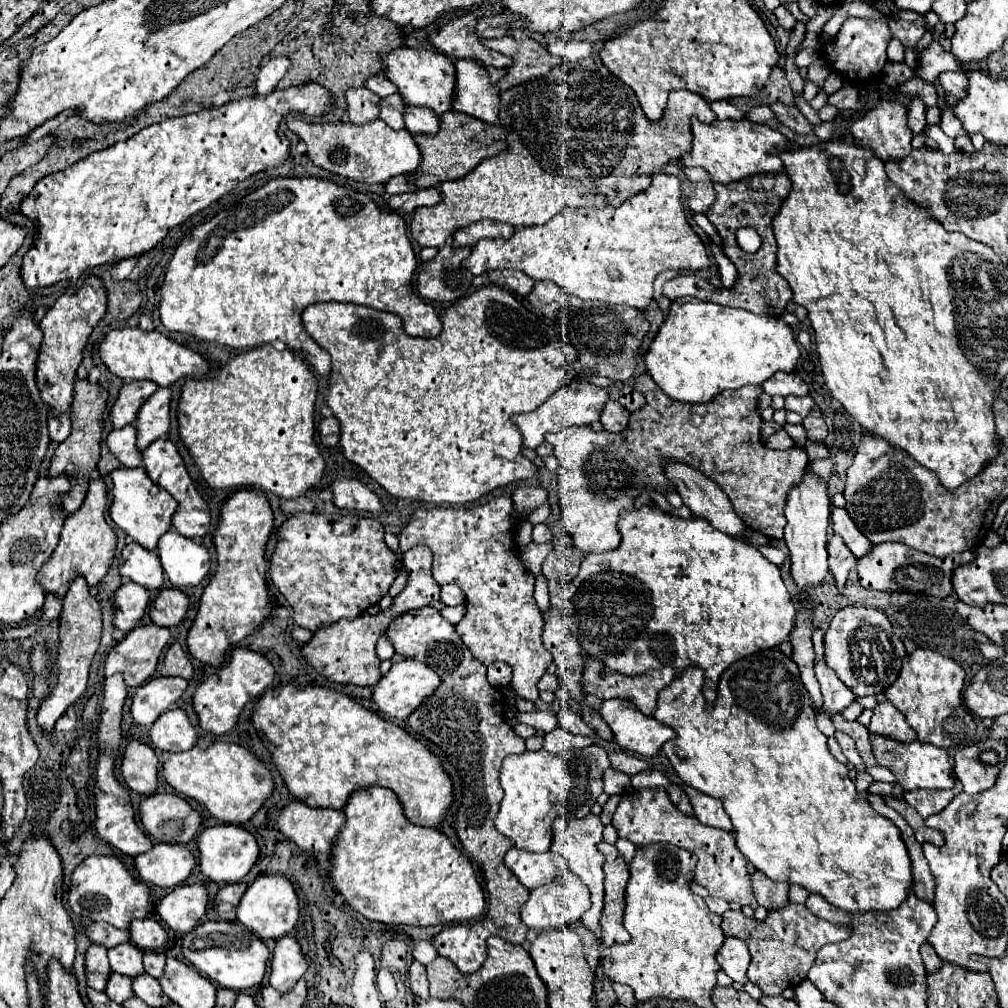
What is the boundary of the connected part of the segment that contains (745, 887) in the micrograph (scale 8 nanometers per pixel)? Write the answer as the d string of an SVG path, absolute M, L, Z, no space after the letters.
M665 788L653 790L627 790L621 796L621 802L613 814L611 822L619 834L619 838L631 840L633 844L651 844L651 842L669 842L693 852L699 862L695 868L695 882L705 886L711 896L721 898L725 902L737 902L741 906L757 908L757 900L753 896L747 860L735 846L735 836L727 830L711 828L701 824L695 816L687 816L675 808L675 804L667 798Z

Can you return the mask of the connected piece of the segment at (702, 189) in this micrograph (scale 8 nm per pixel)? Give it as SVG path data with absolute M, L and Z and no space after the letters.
M683 168L683 172L691 180L691 196L687 200L687 206L693 212L705 212L711 206L711 202L715 202L711 178L701 168Z

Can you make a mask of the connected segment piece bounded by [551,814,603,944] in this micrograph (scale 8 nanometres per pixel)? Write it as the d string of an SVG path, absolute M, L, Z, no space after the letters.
M587 814L585 818L557 818L555 820L555 836L553 836L553 846L551 850L561 854L569 868L589 886L591 890L591 908L589 912L583 914L583 924L595 934L597 942L601 944L601 928L599 928L599 916L603 910L603 854L597 850L597 844L601 842L601 832L603 832L603 824L599 820L599 816L595 814Z

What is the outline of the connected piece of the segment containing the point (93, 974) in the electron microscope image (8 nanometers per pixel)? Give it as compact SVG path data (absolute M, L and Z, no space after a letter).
M91 944L85 952L85 970L87 970L87 984L93 990L105 990L107 978L111 974L111 966L107 960L107 948L99 944Z

